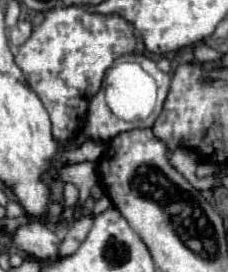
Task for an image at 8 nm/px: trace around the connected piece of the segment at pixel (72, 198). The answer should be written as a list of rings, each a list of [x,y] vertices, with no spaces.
[[[67,183],[64,189],[63,207],[73,208],[78,201],[77,187],[71,183]]]

